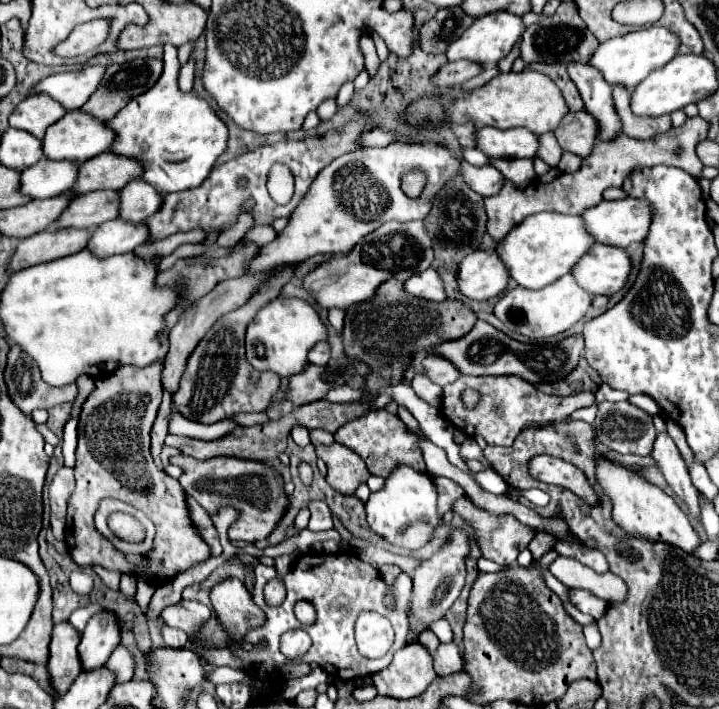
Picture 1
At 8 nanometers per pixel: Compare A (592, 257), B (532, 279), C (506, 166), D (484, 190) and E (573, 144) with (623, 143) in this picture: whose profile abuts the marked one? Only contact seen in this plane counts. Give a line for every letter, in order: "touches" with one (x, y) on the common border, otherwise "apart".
A: apart
B: touches (536, 213)
C: touches (517, 184)
D: touches (497, 192)
E: touches (591, 150)

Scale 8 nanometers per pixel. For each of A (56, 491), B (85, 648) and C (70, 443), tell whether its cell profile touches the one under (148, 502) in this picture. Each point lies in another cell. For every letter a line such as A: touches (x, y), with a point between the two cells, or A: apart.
A: touches (66, 504)
B: apart
C: touches (77, 443)

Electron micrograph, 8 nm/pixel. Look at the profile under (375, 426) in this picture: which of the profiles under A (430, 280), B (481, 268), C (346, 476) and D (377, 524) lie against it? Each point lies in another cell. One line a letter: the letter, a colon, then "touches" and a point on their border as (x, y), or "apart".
A: apart
B: apart
C: touches (356, 454)
D: touches (406, 466)

